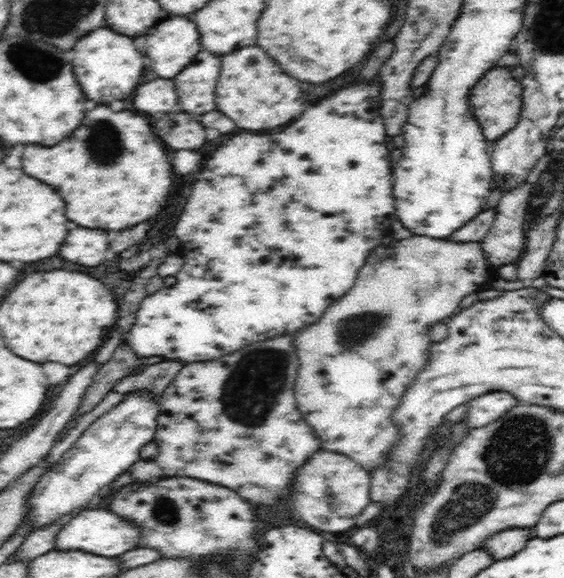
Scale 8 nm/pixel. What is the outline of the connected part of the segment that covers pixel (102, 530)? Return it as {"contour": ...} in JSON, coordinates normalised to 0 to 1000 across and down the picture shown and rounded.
{"contour":[[[152,877],[124,898],[106,913],[98,929],[99,953],[152,953],[177,964],[209,964],[245,939],[246,912],[239,905],[220,901],[211,891],[184,881],[163,881]]]}

